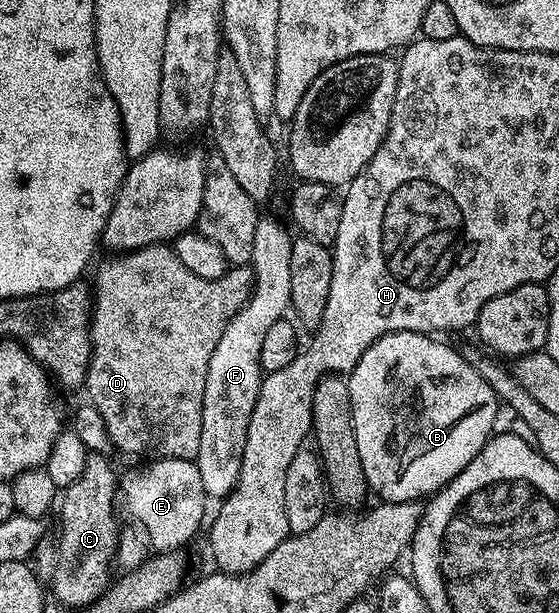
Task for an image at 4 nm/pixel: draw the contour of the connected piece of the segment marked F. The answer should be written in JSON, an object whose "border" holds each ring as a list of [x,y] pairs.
{"border":[[[266,215],[259,216],[256,239],[252,239],[250,298],[228,323],[224,335],[220,335],[220,343],[216,343],[216,351],[212,351],[212,359],[208,363],[208,379],[202,400],[200,451],[195,461],[207,496],[212,499],[224,499],[238,482],[248,425],[262,387],[264,339],[268,331],[272,331],[272,323],[283,320],[290,309],[292,233],[287,229]]]}

